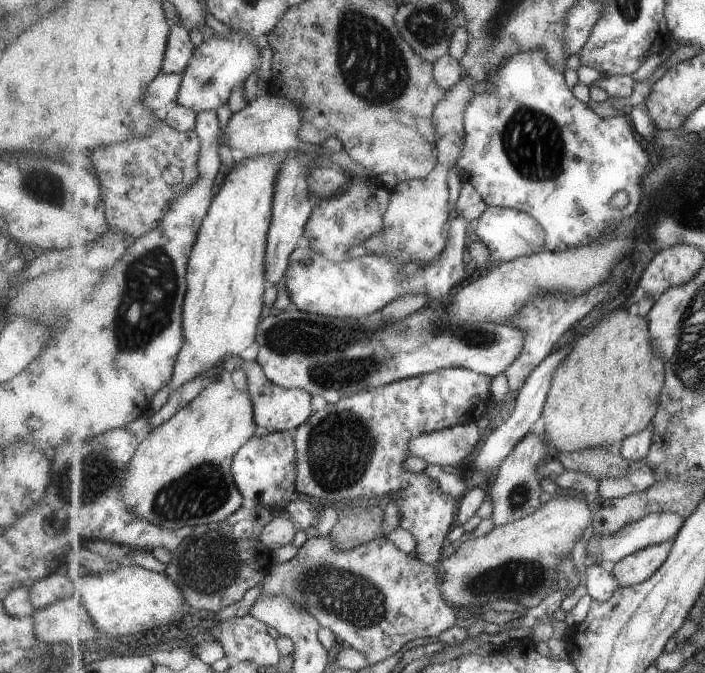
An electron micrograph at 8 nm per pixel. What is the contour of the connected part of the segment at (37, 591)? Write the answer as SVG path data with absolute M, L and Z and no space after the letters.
M49 573L29 585L29 600L33 610L45 608L59 598L71 598L70 574Z

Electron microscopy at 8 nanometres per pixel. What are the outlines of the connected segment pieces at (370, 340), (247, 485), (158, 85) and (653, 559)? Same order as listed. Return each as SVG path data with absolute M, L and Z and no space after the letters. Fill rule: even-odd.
M441 304L433 305L431 307L425 305L415 313L407 316L404 320L397 321L395 324L389 322L389 320L385 320L385 316L383 316L380 311L374 312L371 316L363 318L363 320L351 320L351 318L327 318L327 316L311 314L310 312L305 312L299 309L285 310L285 312L281 312L281 314L271 314L260 321L258 334L256 335L256 343L259 348L257 361L262 366L265 376L275 384L288 389L305 389L312 395L324 397L328 403L336 403L343 398L349 398L349 396L357 394L357 392L363 392L363 390L367 390L367 388L379 388L399 380L443 370L443 368L463 367L495 378L496 376L503 374L507 368L511 368L511 364L517 362L519 356L521 356L523 350L525 350L525 332L523 332L521 328L517 328L515 324L485 323L457 324L457 326L449 326L449 324L443 324L445 316L447 316L447 312L445 312L445 309Z
M289 432L253 436L233 459L237 488L249 503L267 508L286 508L297 495L297 444Z
M164 70L149 84L145 92L145 112L164 113L173 103L177 102L182 84L183 73L167 74Z
M673 541L648 546L623 558L623 560L619 560L617 564L610 565L609 570L615 576L615 580L619 582L620 587L637 586L657 574L659 568L668 559L672 545Z

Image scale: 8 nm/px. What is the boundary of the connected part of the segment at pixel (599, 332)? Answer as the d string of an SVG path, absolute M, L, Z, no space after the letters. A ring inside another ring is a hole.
M613 309L596 326L581 335L573 352L563 360L553 386L549 389L542 414L549 446L559 453L581 452L592 448L618 449L630 436L643 432L659 412L666 383L665 358L653 350L647 317L629 314L627 309Z

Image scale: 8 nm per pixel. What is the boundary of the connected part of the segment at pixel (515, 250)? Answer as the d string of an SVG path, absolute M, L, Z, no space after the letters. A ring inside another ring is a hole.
M488 206L487 210L477 219L474 238L483 241L489 248L493 260L500 263L511 262L523 256L535 256L537 252L543 252L545 242L547 242L543 228L529 214L515 209L492 206Z

